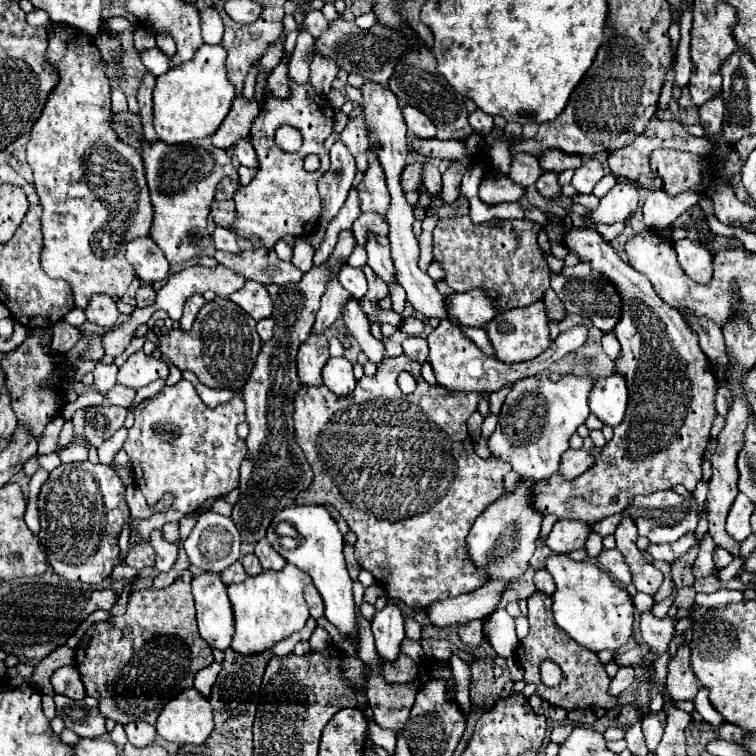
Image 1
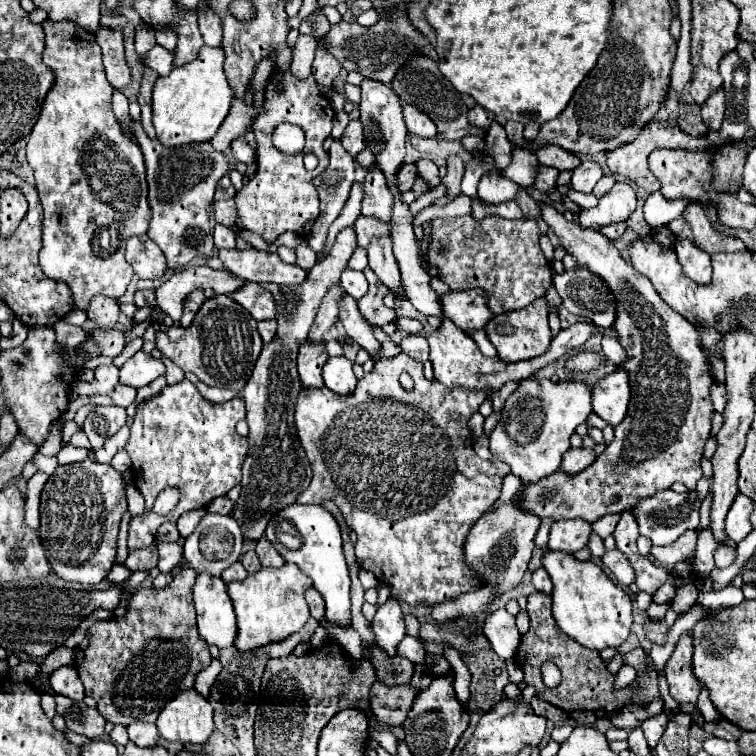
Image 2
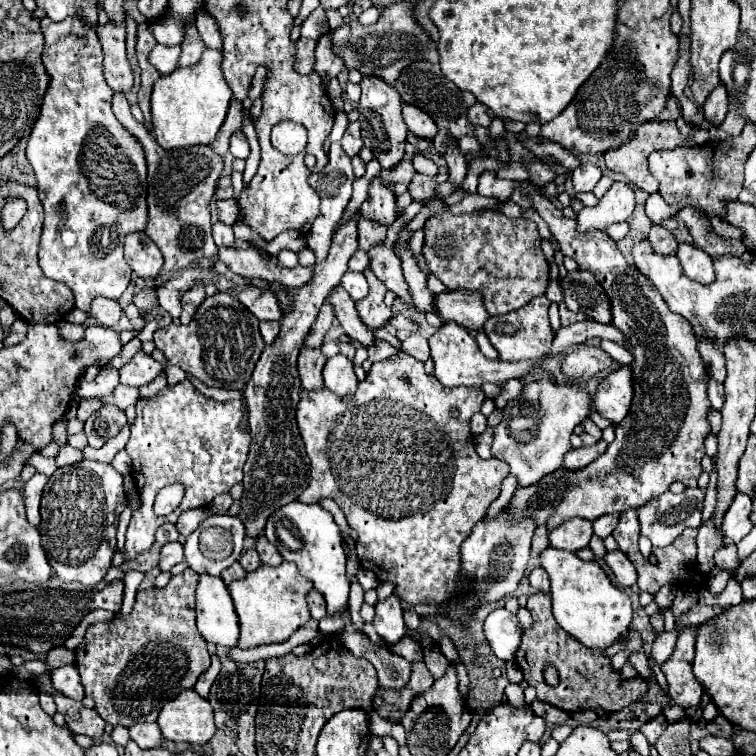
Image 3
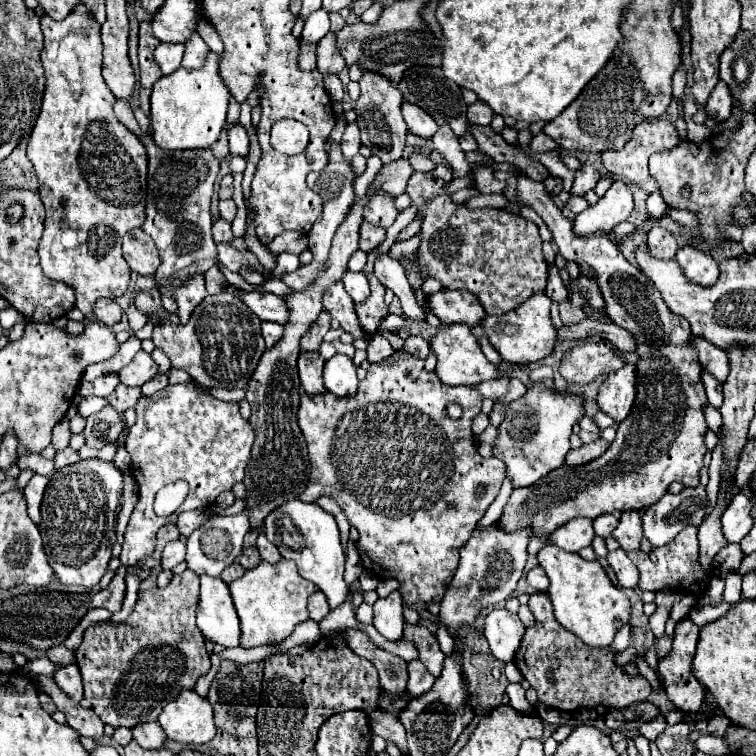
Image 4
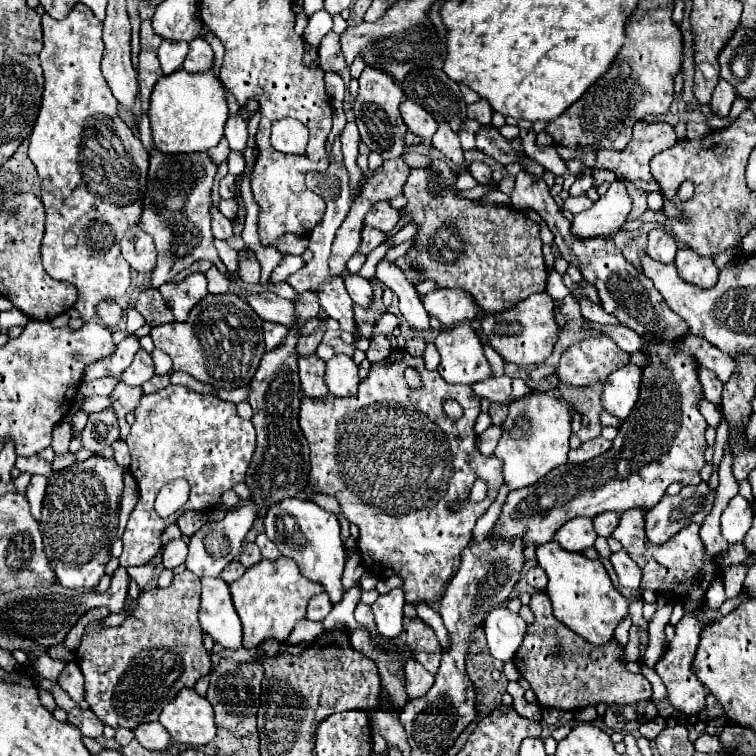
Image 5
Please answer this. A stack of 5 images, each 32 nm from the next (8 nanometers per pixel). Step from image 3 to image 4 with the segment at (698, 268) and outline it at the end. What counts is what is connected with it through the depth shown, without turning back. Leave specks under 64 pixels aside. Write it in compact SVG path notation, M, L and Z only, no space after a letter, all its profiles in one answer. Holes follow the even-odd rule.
M682 246L676 252L676 260L684 272L684 276L694 282L700 284L704 288L716 284L718 280L718 264L712 260L710 254L704 254L700 250L696 250L694 246Z

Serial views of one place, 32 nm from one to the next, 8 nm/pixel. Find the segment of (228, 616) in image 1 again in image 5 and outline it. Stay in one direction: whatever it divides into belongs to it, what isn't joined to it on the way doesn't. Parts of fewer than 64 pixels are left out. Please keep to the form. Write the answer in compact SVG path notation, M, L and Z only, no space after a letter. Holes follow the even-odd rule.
M222 578L202 580L200 626L224 648L242 648L242 624L230 600L228 584Z

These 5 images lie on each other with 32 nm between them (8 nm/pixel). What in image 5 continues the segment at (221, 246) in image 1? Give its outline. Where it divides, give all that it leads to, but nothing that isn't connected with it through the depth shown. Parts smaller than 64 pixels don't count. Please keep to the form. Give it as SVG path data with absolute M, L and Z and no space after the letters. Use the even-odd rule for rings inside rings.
M210 200L210 222L212 222L214 238L228 240L228 238L234 234L234 232L232 232L232 222L218 212L218 206L214 206L212 200Z

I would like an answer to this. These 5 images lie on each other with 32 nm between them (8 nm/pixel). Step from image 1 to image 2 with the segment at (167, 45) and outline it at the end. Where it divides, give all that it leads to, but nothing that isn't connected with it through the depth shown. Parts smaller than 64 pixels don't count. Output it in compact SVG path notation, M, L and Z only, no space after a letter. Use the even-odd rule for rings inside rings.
M154 28L156 34L156 42L168 50L176 48L176 32L174 28Z

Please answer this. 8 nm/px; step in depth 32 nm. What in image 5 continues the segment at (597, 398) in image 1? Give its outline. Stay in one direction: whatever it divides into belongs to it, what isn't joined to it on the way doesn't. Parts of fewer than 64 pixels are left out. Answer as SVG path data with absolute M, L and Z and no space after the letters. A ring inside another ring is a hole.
M628 364L612 372L612 376L608 376L602 388L604 410L626 420L640 396L640 380L642 380L642 368L636 364Z

